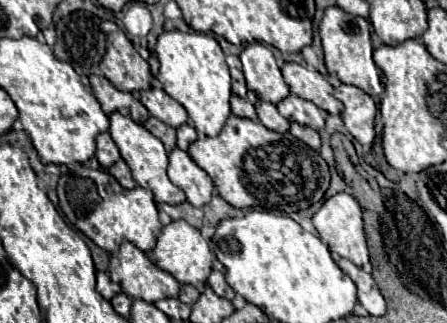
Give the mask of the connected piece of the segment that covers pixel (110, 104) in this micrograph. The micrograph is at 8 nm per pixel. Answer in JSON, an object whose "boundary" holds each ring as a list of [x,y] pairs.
{"boundary":[[[90,75],[90,87],[92,87],[92,93],[98,99],[98,103],[102,105],[102,111],[106,115],[118,111],[118,113],[134,119],[140,125],[150,117],[148,109],[132,93],[118,91],[106,77]]]}

